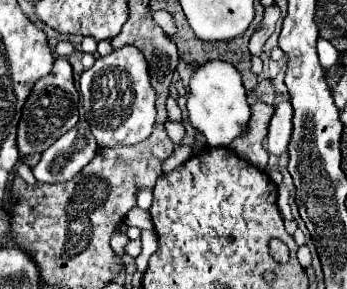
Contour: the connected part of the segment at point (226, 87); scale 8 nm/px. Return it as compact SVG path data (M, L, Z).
M208 61L200 65L188 85L188 121L206 137L210 147L228 147L236 137L244 135L250 119L250 107L246 103L246 89L242 87L240 73L226 61Z

